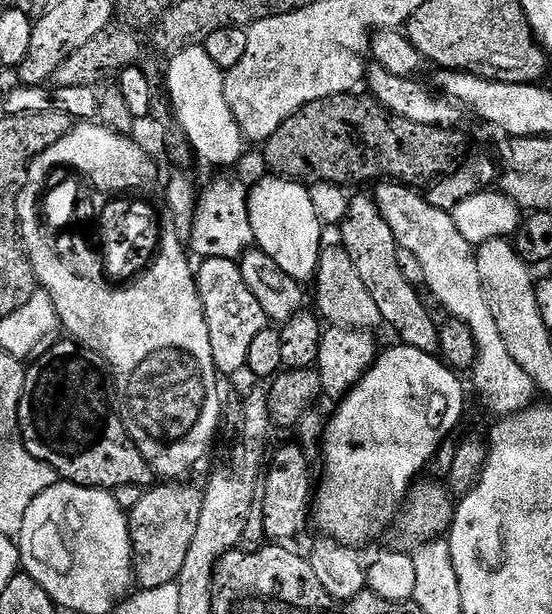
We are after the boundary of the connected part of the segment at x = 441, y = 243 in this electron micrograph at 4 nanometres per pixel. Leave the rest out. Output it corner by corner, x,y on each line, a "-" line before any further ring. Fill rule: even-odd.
396,181
381,182
385,183
378,185
377,199
375,195
375,206
381,214
381,220
391,229
398,247
419,257
427,290
441,302
442,308
452,318
463,321
473,336
475,358
471,378
482,405
494,411
497,417
516,415
518,411
525,410
534,402
535,388
531,377
527,377
527,373
515,365
515,357
507,353
507,345
503,345
495,317
491,317
491,309
485,304
474,244
468,243
463,233
455,229
450,212
435,209
435,205
431,205
424,194
416,195
412,186

